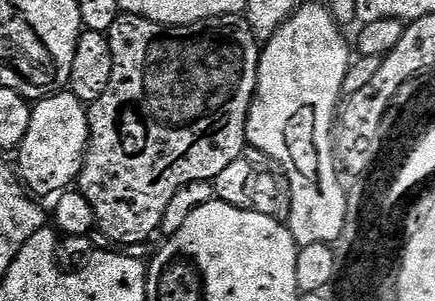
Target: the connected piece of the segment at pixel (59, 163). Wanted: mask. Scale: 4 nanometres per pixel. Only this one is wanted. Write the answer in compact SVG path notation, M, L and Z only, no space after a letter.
M69 91L43 97L31 108L28 135L24 135L24 143L16 151L16 169L23 186L38 199L53 198L69 190L82 173L89 145L90 115L82 100Z

